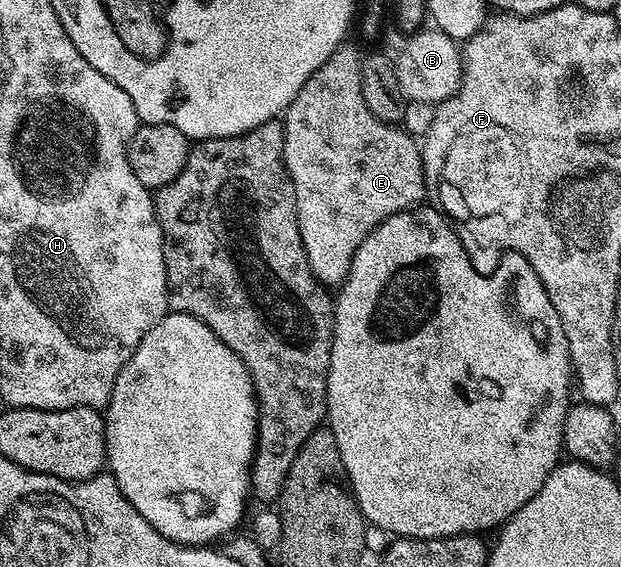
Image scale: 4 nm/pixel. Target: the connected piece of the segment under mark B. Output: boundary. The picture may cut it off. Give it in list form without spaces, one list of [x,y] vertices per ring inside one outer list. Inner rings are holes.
[[[426,27],[405,38],[406,46],[393,58],[396,83],[406,101],[437,106],[455,93],[462,82],[462,51],[457,40],[437,27]]]

